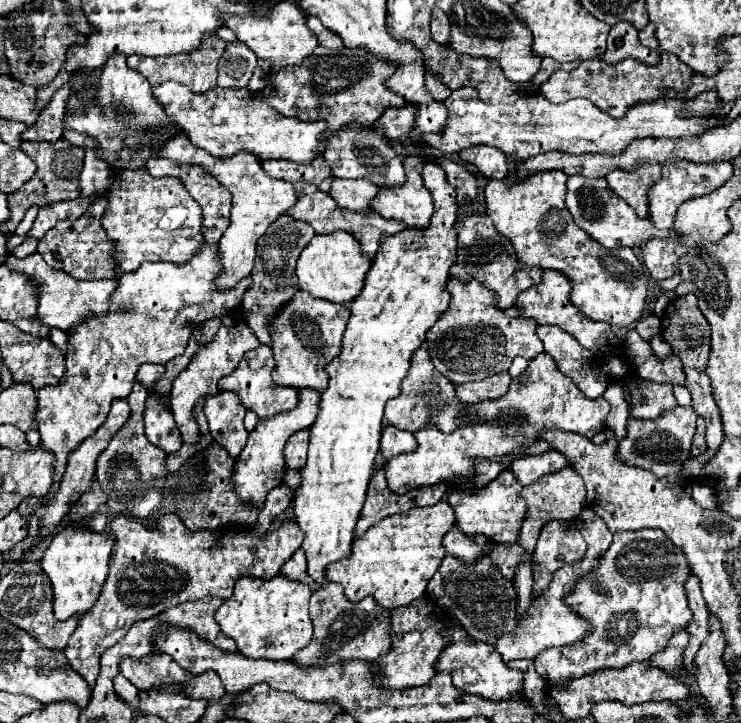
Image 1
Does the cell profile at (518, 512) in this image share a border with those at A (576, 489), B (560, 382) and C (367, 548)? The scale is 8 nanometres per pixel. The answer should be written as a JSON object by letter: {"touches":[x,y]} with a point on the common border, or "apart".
{"A":{"touches":[525,513]},"B":{"touches":[461,490]},"C":{"touches":[452,508]}}

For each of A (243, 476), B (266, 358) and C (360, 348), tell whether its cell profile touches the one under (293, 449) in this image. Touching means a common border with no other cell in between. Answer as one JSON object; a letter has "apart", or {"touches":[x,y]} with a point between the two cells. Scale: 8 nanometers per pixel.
{"A":{"touches":[286,443]},"B":"apart","C":{"touches":[307,450]}}

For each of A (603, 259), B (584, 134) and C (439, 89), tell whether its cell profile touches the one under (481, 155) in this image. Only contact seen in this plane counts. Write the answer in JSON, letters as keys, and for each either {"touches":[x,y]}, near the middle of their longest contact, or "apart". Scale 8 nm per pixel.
{"A":{"touches":[505,176]},"B":{"touches":[487,145]},"C":"apart"}

